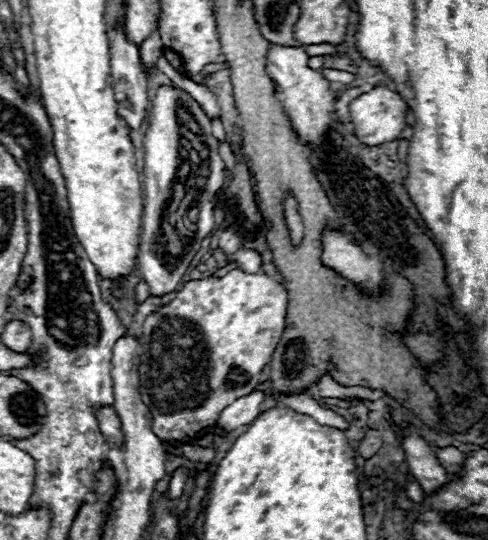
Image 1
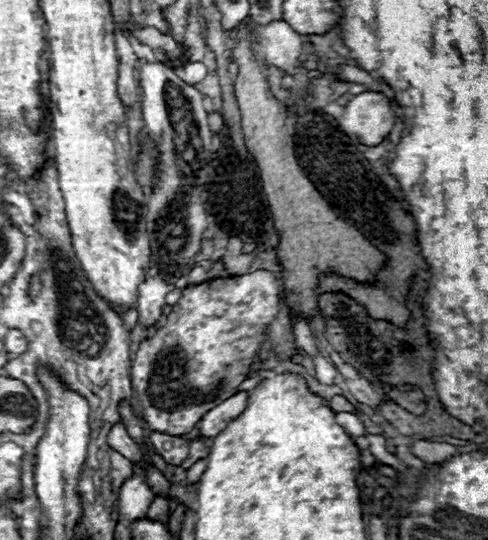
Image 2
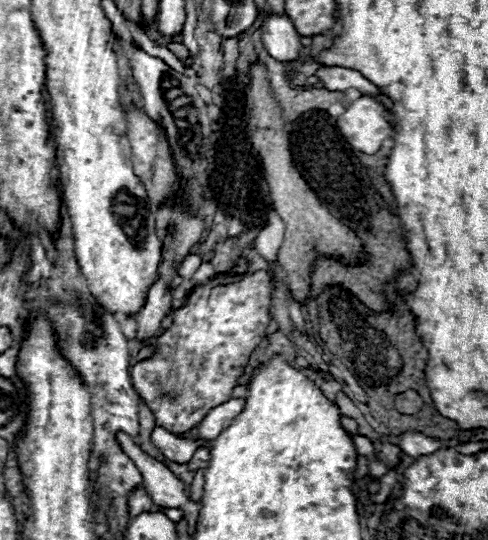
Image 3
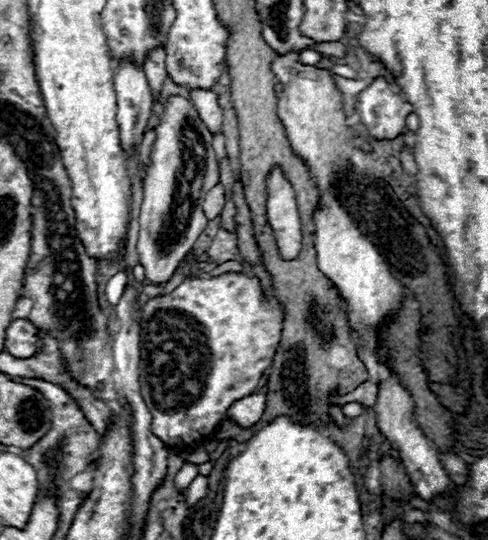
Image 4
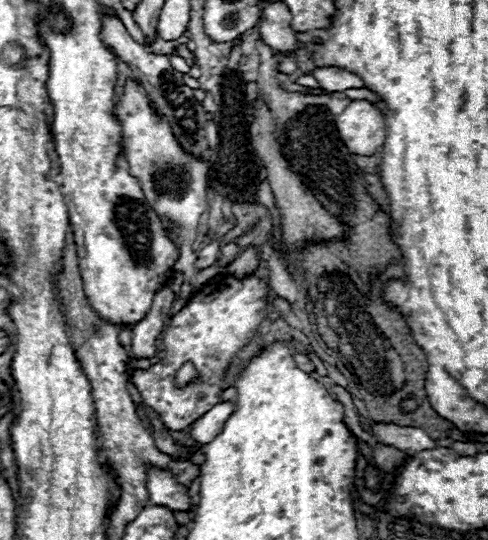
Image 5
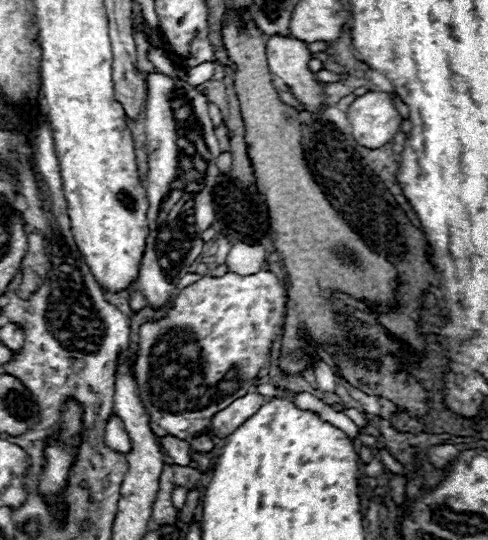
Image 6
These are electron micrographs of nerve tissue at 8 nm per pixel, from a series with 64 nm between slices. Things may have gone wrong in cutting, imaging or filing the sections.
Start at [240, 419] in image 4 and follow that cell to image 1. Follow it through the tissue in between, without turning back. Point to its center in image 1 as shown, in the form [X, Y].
[245, 410]

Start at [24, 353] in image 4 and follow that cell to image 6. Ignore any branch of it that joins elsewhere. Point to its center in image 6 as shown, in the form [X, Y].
[12, 337]

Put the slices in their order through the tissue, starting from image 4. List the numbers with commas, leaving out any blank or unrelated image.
4, 1, 6, 2, 3, 5

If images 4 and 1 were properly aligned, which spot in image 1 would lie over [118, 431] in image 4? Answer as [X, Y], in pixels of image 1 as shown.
[116, 428]

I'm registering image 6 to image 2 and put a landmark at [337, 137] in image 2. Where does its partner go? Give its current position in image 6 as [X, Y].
[339, 141]

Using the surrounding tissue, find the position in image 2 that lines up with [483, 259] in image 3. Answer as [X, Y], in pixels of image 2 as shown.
[484, 252]

